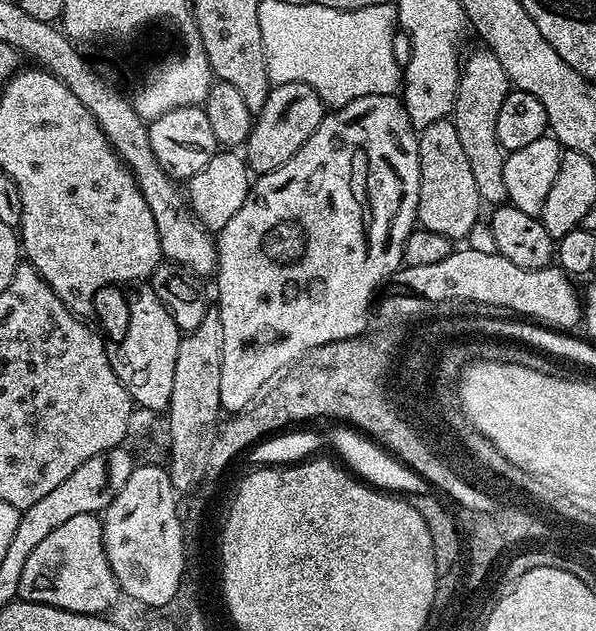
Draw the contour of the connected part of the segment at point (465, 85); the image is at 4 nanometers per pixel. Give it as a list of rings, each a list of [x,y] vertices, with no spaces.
[[[478,47],[467,57],[464,58],[461,77],[457,81],[457,97],[453,100],[451,120],[463,152],[471,163],[475,187],[479,187],[482,202],[486,206],[496,207],[507,201],[507,182],[503,179],[507,153],[495,135],[495,123],[499,120],[499,107],[503,107],[503,99],[507,99],[511,86],[507,71],[503,71],[503,63],[499,63],[489,49]]]

